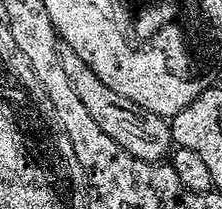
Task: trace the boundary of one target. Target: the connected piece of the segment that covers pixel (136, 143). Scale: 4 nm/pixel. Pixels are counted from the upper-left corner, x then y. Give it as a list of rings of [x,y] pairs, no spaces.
[[[62,43],[58,47],[58,55],[62,58],[62,67],[70,79],[70,87],[74,87],[78,99],[82,99],[86,111],[90,111],[90,116],[94,118],[94,123],[98,123],[98,127],[102,127],[102,131],[106,131],[106,135],[118,143],[118,147],[130,151],[130,155],[143,161],[163,162],[171,154],[174,148],[172,127],[165,118],[121,103],[116,93],[110,91],[110,87],[106,87],[106,83],[102,83],[102,79],[90,71],[90,67],[86,67],[86,62],[69,45]]]

